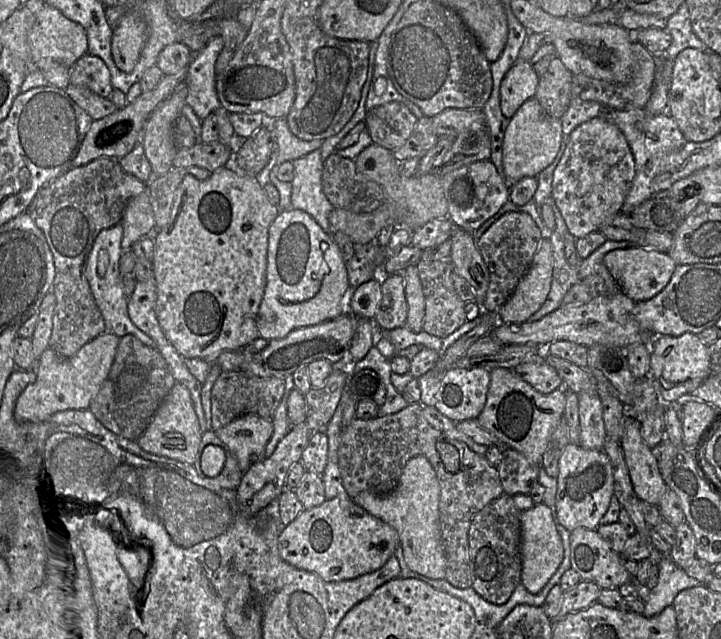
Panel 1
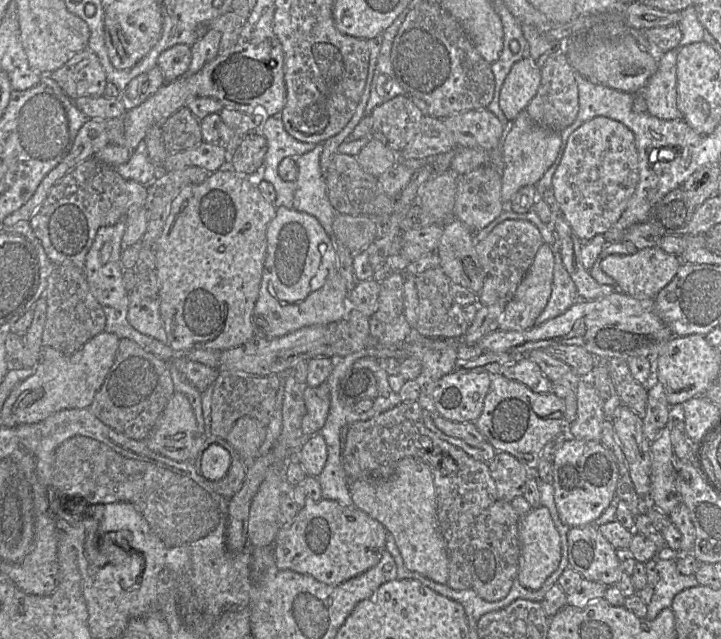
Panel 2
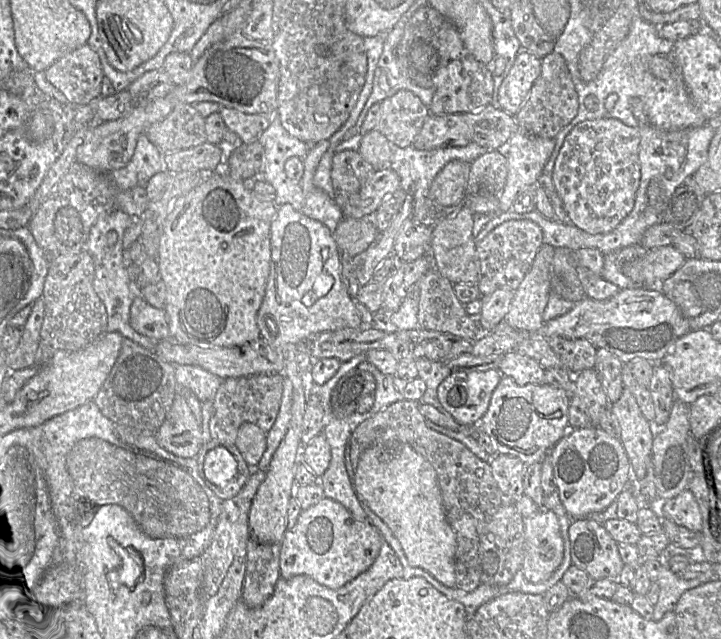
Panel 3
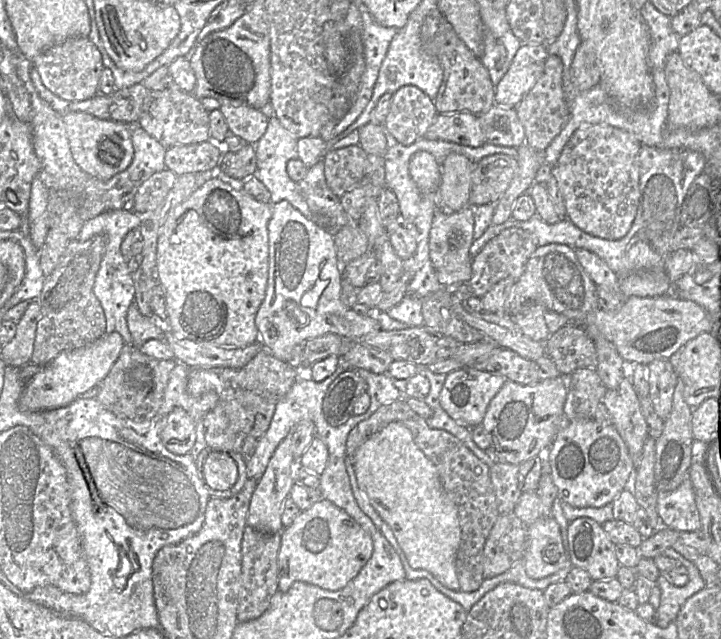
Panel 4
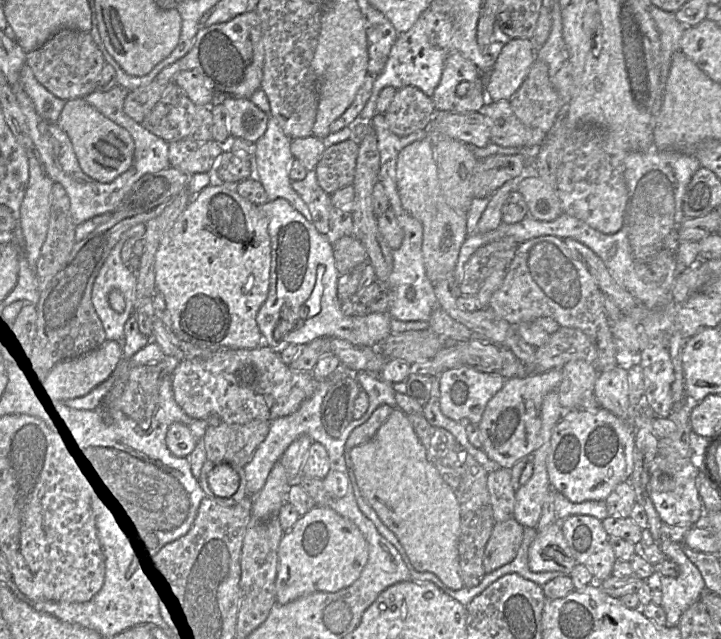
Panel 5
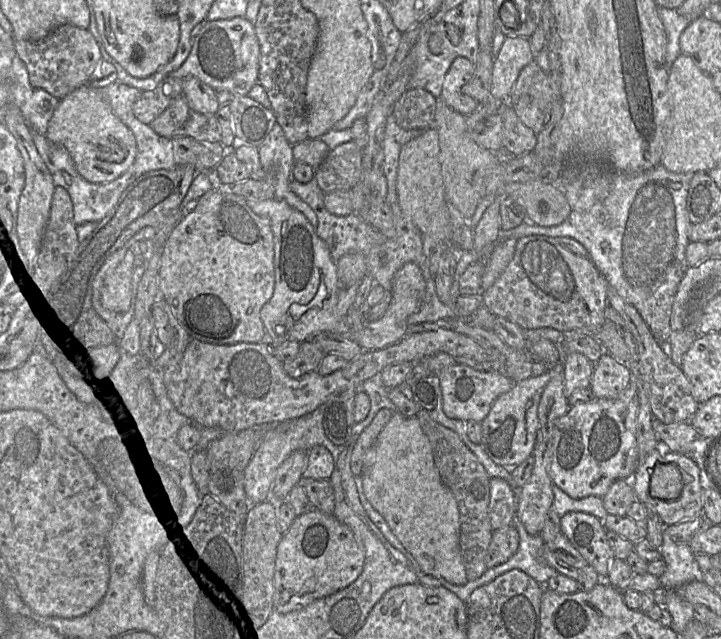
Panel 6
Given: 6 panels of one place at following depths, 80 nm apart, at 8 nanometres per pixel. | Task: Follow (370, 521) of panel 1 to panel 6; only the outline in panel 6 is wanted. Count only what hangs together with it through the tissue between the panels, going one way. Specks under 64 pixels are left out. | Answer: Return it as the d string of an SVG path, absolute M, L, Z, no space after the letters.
M313 509L295 518L278 544L274 572L274 608L289 613L352 584L362 573L365 552L353 531L334 515Z

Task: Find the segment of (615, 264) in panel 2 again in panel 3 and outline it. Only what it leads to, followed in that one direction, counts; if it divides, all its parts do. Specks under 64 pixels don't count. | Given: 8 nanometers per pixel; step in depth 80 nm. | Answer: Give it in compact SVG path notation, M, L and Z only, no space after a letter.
M672 245L664 246L649 249L644 256L625 262L621 271L635 286L659 290L662 282L680 269L686 260Z

